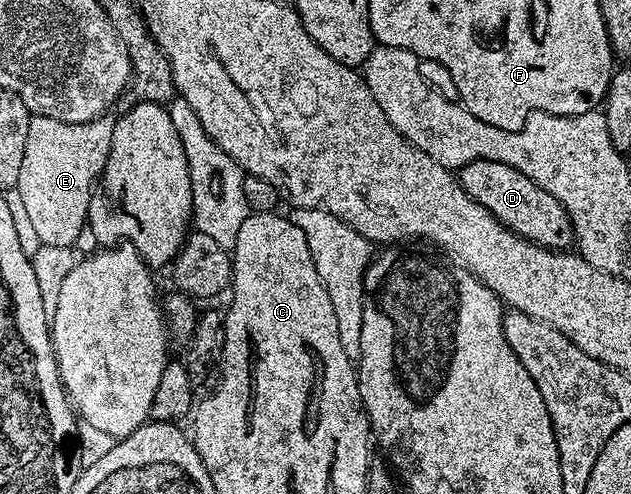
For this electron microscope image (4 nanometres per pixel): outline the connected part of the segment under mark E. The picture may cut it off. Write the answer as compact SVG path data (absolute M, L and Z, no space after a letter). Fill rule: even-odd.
M34 116L28 127L27 146L24 151L22 170L16 189L21 193L26 212L41 244L55 247L75 245L81 231L84 232L90 199L95 186L105 169L110 154L111 138L114 135L114 120L110 116L99 117L87 123L69 124L47 116Z

